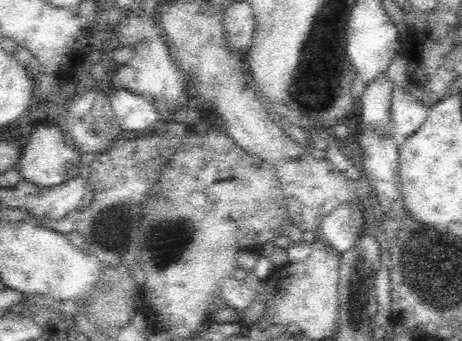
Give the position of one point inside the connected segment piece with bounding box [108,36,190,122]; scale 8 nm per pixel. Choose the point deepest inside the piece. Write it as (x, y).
(152, 73)

